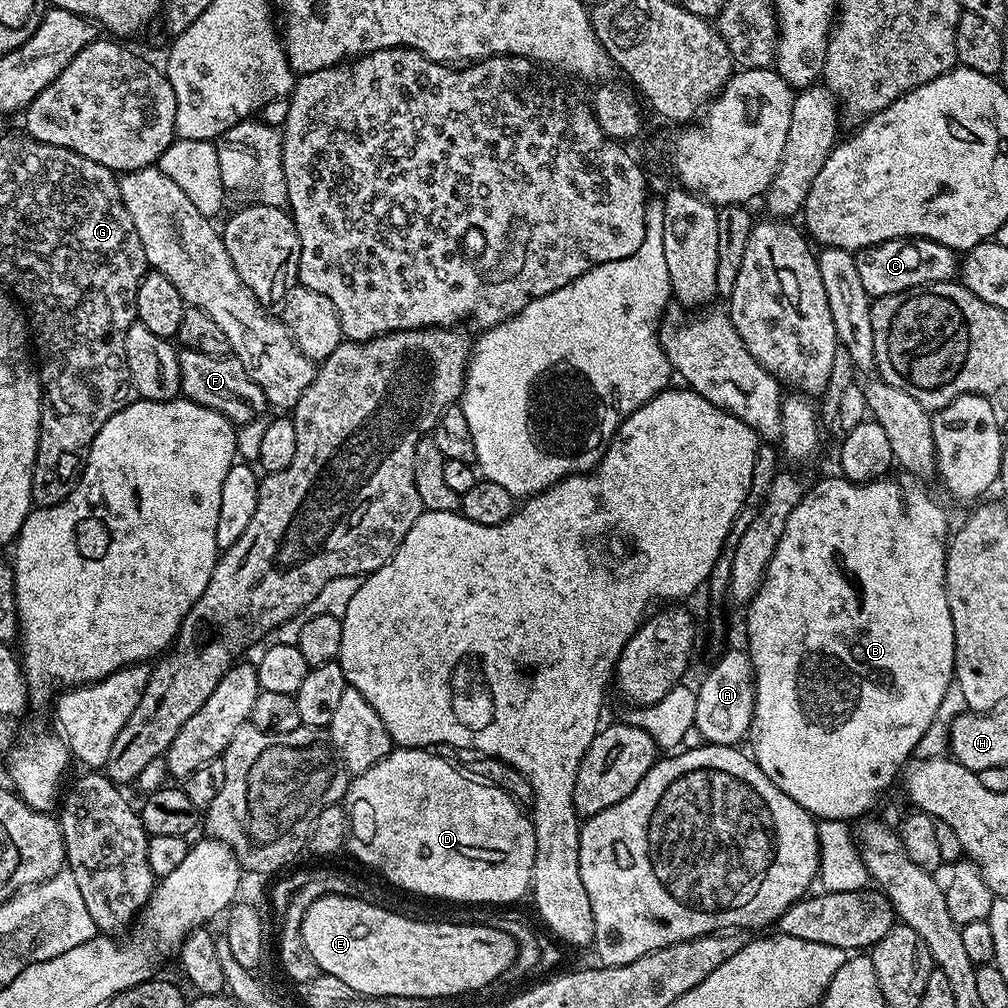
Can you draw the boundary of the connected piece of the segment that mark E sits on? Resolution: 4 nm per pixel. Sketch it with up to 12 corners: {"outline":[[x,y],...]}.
{"outline":[[359,895],[304,908],[323,975],[363,996],[480,992],[517,957],[491,924]]}

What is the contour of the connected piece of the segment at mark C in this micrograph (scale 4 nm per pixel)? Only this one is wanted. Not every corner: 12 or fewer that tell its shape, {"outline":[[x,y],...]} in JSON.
{"outline":[[887,240],[855,253],[873,298],[952,280],[958,256],[933,240]]}

